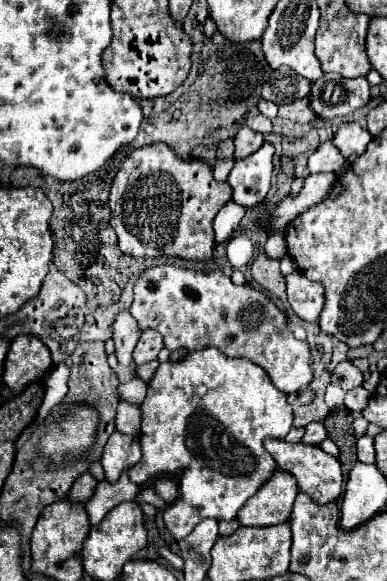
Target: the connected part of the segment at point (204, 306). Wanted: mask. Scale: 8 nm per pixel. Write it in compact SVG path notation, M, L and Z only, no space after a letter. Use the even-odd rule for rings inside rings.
M171 264L145 270L135 284L131 316L137 320L141 330L157 330L163 336L163 346L171 352L179 348L195 352L215 346L229 358L247 358L259 364L271 382L285 394L299 392L313 380L309 344L299 342L291 332L287 332L281 310L263 292L249 284L235 286L221 270L205 274L175 268ZM265 320L269 320L273 330L263 330L261 334L257 328Z

